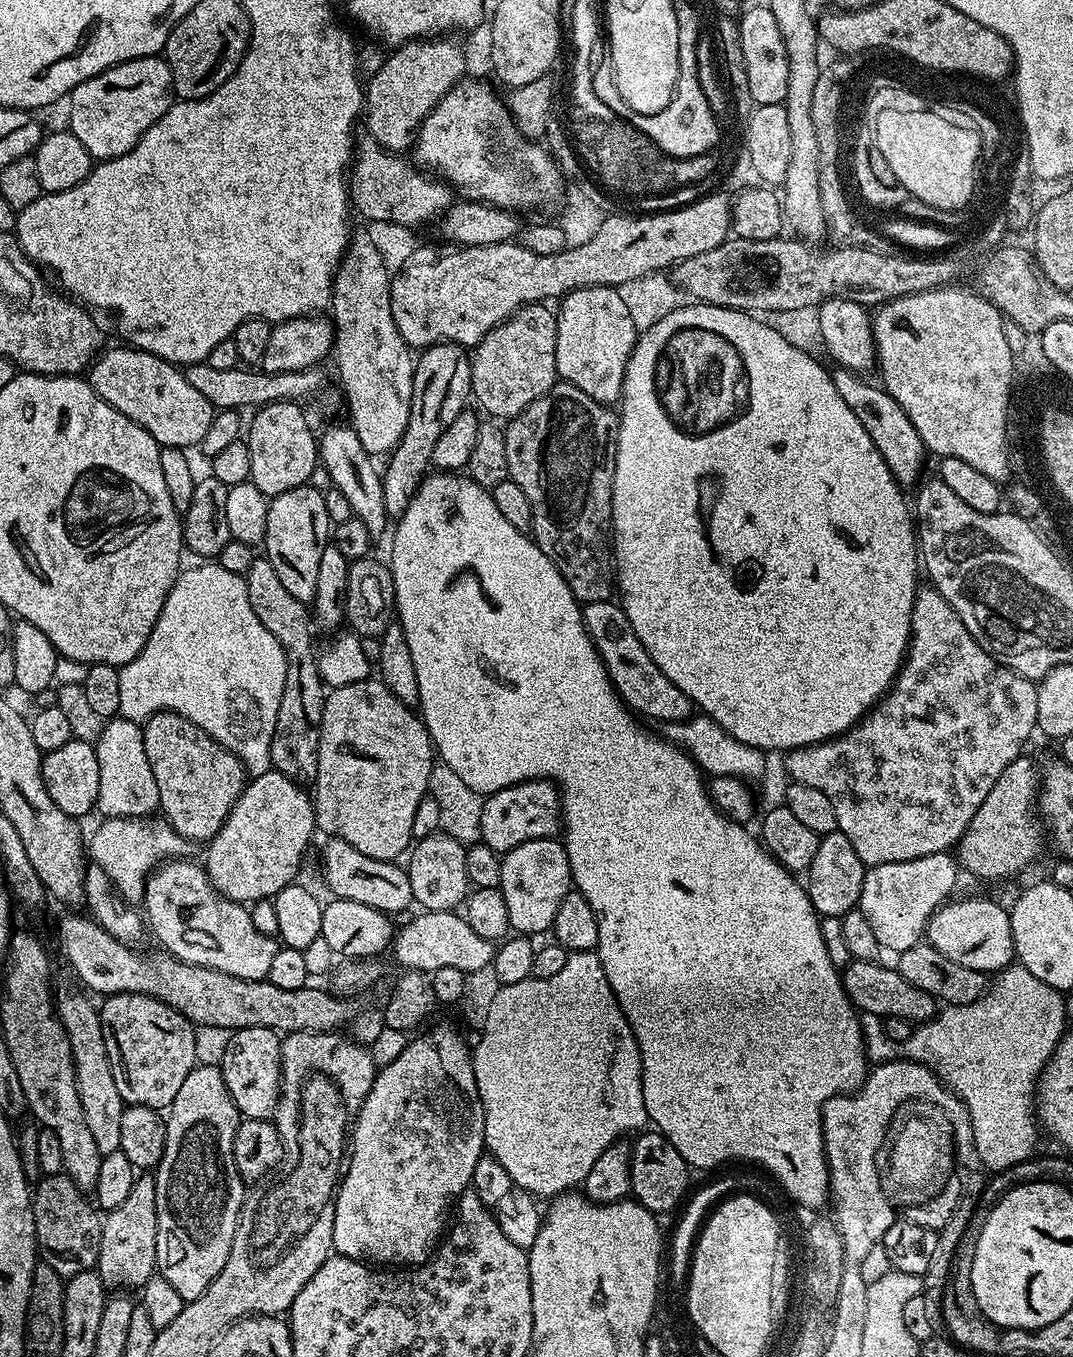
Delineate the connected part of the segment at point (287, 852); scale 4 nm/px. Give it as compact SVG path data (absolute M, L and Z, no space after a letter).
M278 771L267 772L261 776L253 776L245 783L238 802L230 810L222 830L207 841L208 853L202 857L205 872L210 882L226 898L245 906L251 906L257 900L272 900L287 884L293 883L300 872L300 863L308 852L308 843L312 840L312 832L317 831L316 805L313 797L308 796L303 787L296 781L286 778L286 774Z

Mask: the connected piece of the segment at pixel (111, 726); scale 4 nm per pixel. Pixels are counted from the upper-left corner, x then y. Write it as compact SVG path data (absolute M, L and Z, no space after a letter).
M123 718L109 719L95 740L94 747L98 758L96 808L101 812L101 817L151 817L159 809L160 799L158 782L154 782L154 770L150 770L150 762L146 758L143 727Z

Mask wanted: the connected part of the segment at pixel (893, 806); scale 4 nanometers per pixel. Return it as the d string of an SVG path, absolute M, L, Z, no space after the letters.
M931 586L921 587L916 594L914 610L912 611L912 638L908 642L908 654L904 658L904 665L892 687L888 689L883 700L879 700L860 723L850 731L835 736L832 740L823 740L821 744L811 744L805 748L793 748L783 757L784 768L792 775L791 779L798 784L814 786L814 790L822 790L826 798L834 806L834 818L836 827L846 838L850 838L850 846L862 858L866 866L873 864L885 864L886 862L906 862L914 858L922 858L926 854L938 854L948 852L960 839L960 835L970 826L970 818L978 814L978 806L990 794L994 782L1002 778L1002 770L1010 766L1025 751L1024 743L1031 738L1032 732L1037 731L1036 719L1038 718L1038 690L1033 681L1019 676L1014 670L1010 670L1005 664L1000 664L991 654L981 646L977 640L966 630L962 618L942 598L942 594Z

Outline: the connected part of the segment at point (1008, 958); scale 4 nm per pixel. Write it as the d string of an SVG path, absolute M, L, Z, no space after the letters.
M972 896L969 900L949 899L940 905L938 911L928 919L926 940L946 954L950 962L966 966L966 970L978 970L985 974L999 974L1013 963L1016 947L1010 926L1010 912L996 900L984 896Z

